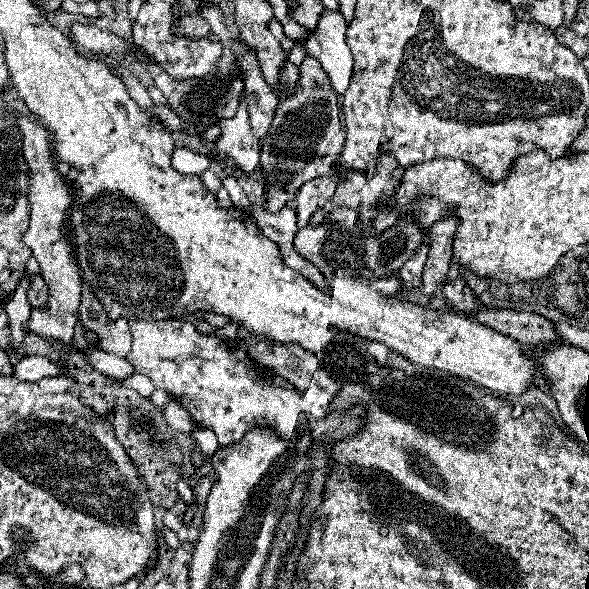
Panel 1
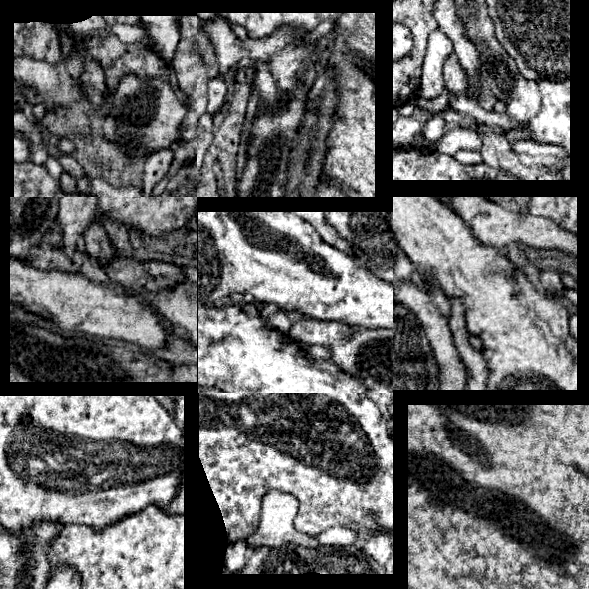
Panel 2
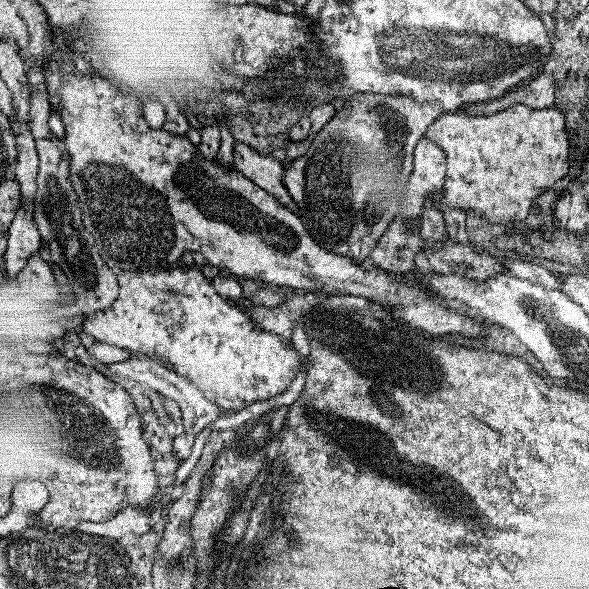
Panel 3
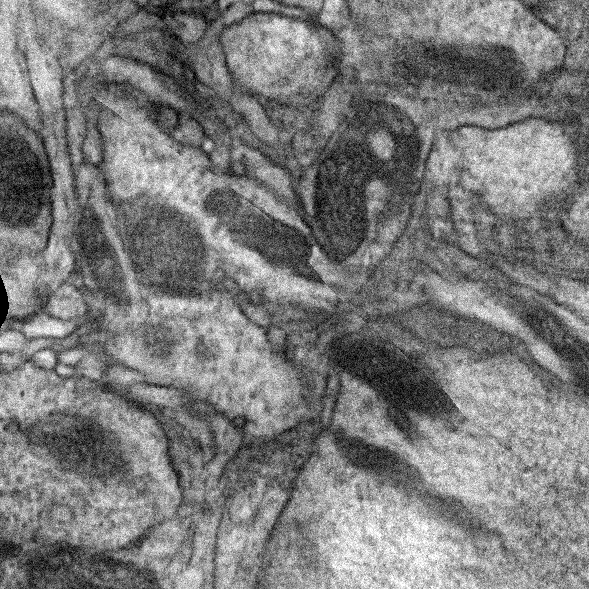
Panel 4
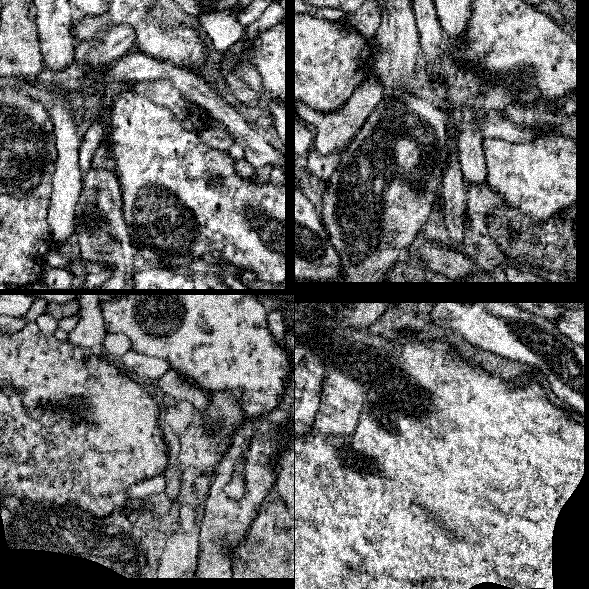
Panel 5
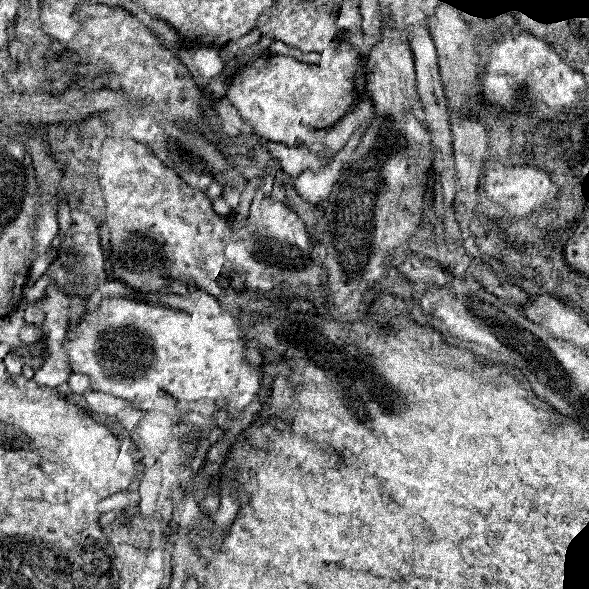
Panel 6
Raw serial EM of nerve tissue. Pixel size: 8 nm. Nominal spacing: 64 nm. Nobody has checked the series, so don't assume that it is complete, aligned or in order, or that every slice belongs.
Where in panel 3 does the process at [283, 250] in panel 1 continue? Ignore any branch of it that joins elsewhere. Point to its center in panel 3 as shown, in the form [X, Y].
[266, 171]

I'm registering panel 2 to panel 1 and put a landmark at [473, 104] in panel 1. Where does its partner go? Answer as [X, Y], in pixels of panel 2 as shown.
[76, 474]

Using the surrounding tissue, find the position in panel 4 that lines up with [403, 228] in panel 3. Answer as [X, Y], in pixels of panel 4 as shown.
[413, 239]

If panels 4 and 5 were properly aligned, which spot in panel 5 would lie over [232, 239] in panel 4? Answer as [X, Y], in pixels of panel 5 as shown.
[231, 221]

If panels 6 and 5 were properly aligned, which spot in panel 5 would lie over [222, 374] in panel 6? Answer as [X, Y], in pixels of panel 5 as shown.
[245, 359]

